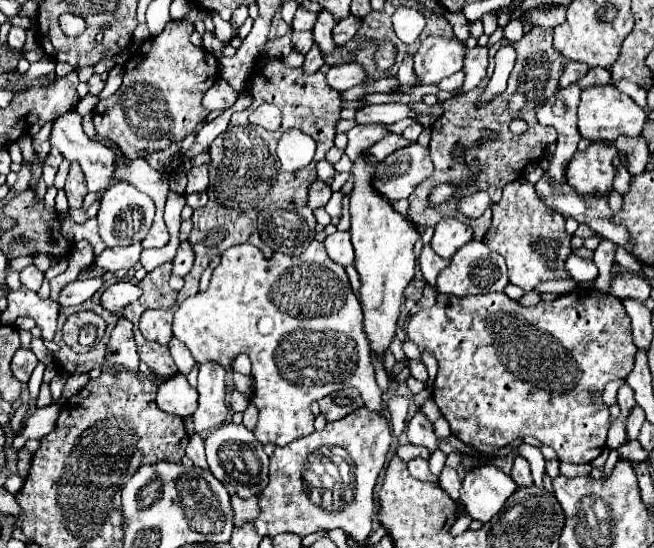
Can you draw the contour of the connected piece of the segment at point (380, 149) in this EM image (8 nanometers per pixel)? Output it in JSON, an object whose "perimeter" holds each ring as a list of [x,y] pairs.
{"perimeter":[[[391,133],[391,135],[383,137],[381,141],[377,141],[373,147],[369,148],[368,152],[377,159],[377,163],[381,163],[381,161],[383,161],[383,157],[391,155],[393,151],[397,151],[397,149],[401,149],[401,147],[405,147],[405,145],[409,145],[409,143],[407,143],[407,139],[403,139],[401,135]]]}

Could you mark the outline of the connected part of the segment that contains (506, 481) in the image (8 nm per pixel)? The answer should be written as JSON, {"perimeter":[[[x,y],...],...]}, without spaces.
{"perimeter":[[[483,465],[467,471],[461,487],[461,505],[471,515],[487,523],[505,505],[517,489],[515,481],[495,465]]]}

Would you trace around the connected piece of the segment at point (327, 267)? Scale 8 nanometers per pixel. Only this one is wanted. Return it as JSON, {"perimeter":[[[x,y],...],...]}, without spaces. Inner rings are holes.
{"perimeter":[[[311,241],[309,249],[299,255],[299,257],[289,257],[285,253],[275,253],[271,259],[265,259],[261,249],[251,245],[251,243],[243,243],[243,245],[235,245],[235,247],[229,247],[223,251],[221,255],[221,263],[213,269],[213,277],[211,277],[211,283],[209,283],[209,289],[205,293],[197,293],[189,299],[185,299],[179,309],[175,311],[175,321],[173,321],[173,335],[183,341],[189,351],[193,353],[195,361],[201,363],[201,361],[217,361],[221,365],[227,365],[237,353],[247,353],[253,363],[253,379],[255,379],[255,393],[251,397],[251,403],[257,405],[259,409],[259,423],[255,427],[255,435],[257,439],[265,445],[265,443],[275,443],[279,447],[295,441],[295,439],[301,439],[301,437],[307,437],[311,435],[315,429],[313,429],[313,421],[315,421],[315,415],[311,413],[311,401],[319,401],[321,397],[333,393],[333,391],[339,391],[339,389],[347,389],[347,387],[357,387],[363,401],[365,401],[365,407],[369,409],[375,409],[375,411],[383,411],[383,403],[381,403],[381,389],[375,381],[375,369],[373,369],[373,363],[371,363],[371,343],[365,335],[365,329],[363,329],[363,311],[361,311],[361,303],[359,303],[359,297],[353,293],[351,285],[349,285],[349,279],[347,279],[347,273],[345,273],[345,267],[335,263],[327,251],[325,251],[325,245],[319,243],[319,241]]]}

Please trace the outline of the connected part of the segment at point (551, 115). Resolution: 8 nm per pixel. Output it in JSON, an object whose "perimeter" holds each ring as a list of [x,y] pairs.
{"perimeter":[[[573,83],[571,87],[559,89],[553,97],[549,97],[545,105],[537,109],[539,123],[555,127],[559,133],[557,149],[549,159],[549,169],[545,171],[547,179],[553,181],[555,185],[565,181],[565,173],[563,173],[563,169],[567,167],[565,163],[569,163],[569,159],[577,151],[577,143],[581,139],[577,131],[579,95],[581,95],[581,89],[577,83]]]}

